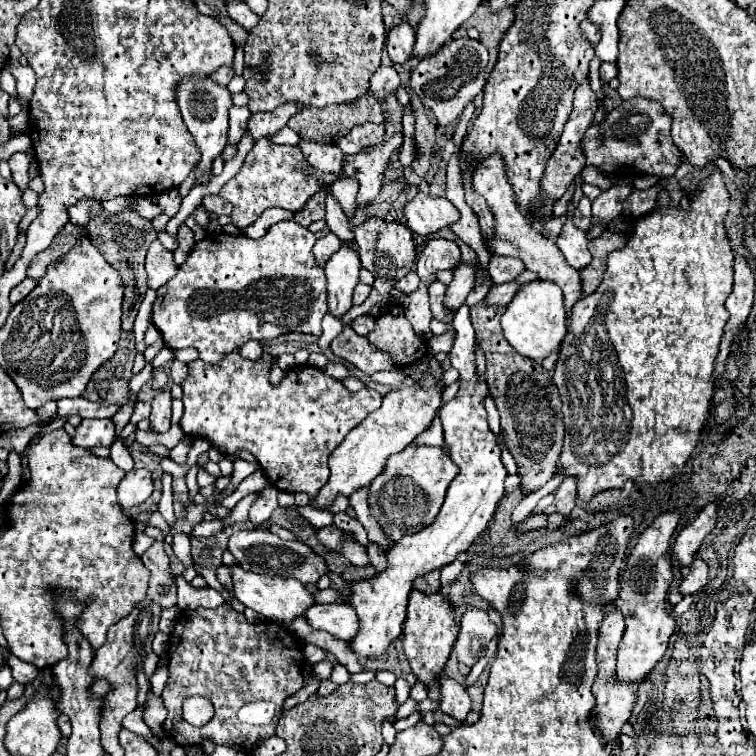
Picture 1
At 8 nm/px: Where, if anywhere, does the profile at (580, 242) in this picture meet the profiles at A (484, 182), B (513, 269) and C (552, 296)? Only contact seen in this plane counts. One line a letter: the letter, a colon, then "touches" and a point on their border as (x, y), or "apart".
A: touches (564, 256)
B: apart
C: apart

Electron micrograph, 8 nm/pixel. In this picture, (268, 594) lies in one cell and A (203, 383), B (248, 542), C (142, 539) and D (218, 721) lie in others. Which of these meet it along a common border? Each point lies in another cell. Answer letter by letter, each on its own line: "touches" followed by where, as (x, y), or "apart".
A: apart
B: touches (270, 575)
C: apart
D: touches (276, 623)

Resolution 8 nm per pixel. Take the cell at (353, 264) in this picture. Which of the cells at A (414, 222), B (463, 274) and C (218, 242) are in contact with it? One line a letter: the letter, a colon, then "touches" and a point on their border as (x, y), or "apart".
A: apart
B: apart
C: touches (326, 288)

